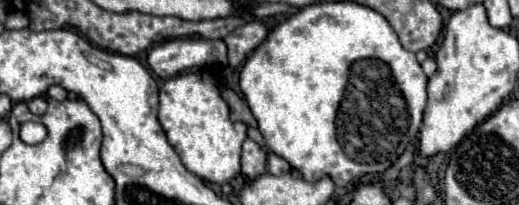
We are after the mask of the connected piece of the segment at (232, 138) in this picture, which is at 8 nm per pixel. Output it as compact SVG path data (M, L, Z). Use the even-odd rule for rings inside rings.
M191 71L165 81L159 93L159 121L169 143L183 165L209 183L227 183L241 171L241 145L247 139L247 125L229 119L229 107L219 95L221 83L223 77L215 71Z

